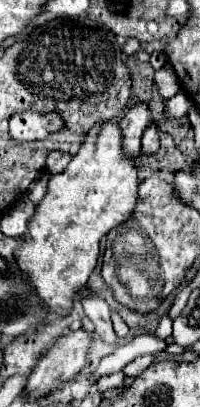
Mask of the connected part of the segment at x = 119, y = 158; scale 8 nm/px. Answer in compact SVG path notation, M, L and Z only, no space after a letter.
M107 120L87 132L69 166L49 178L47 196L39 202L29 222L25 242L17 250L17 262L51 312L63 308L67 314L71 310L77 290L87 284L97 264L101 238L133 216L139 198L137 174L137 158L123 150L119 124Z

